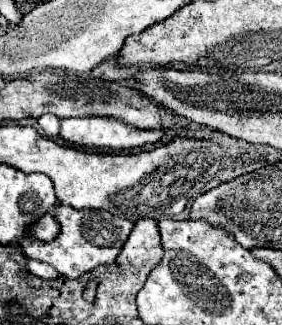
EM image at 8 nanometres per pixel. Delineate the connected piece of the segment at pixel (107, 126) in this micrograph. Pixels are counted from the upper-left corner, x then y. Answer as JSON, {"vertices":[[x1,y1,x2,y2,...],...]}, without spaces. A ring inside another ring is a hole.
{"vertices":[[71,117,61,121,59,137,75,147,129,151,161,141,163,131,145,131,115,117]]}

